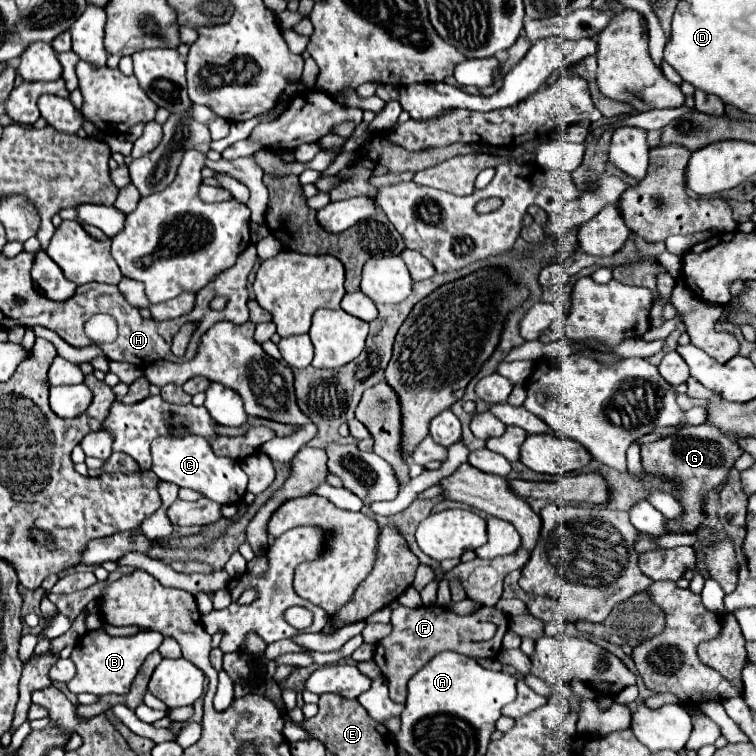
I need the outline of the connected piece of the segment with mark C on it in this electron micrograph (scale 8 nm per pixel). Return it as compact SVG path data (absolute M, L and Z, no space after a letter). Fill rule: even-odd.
M160 436L152 442L152 458L152 470L160 480L198 491L204 498L218 504L238 504L246 494L248 476L244 474L240 464L232 458L216 456L210 442L202 436Z

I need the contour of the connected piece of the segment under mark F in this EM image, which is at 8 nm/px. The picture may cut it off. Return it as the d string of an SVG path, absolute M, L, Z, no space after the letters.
M398 606L398 608L392 610L392 616L390 616L392 632L390 632L390 636L386 636L384 640L380 640L376 644L374 662L378 664L378 668L382 670L384 678L388 680L390 698L394 702L398 702L398 704L406 702L406 684L408 684L408 680L426 662L430 662L438 652L454 650L454 652L470 656L470 658L496 658L498 656L502 636L508 630L508 618L506 618L506 614L500 612L500 610L496 610L496 608L482 606L472 616L476 616L480 622L492 622L492 624L496 624L496 634L490 640L484 640L484 642L468 642L462 636L462 628L466 626L466 616L458 616L452 610L440 608L440 606L426 606L426 608L424 606L420 606L420 608Z

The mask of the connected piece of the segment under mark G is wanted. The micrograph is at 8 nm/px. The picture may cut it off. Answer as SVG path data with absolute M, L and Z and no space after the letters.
M710 424L684 426L666 438L642 444L642 466L648 472L678 478L682 482L682 492L676 496L676 500L684 504L684 516L678 522L668 520L668 528L672 528L674 534L694 532L702 524L702 504L708 490L718 488L728 478L730 468L742 456L742 452L744 450L738 446L738 442L730 440L728 436L720 436L720 432L716 432L716 428Z

